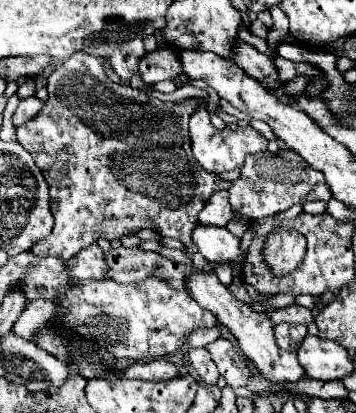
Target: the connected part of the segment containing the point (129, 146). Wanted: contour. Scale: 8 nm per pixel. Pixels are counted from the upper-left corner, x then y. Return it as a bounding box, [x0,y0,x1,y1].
[16,52,232,260]

